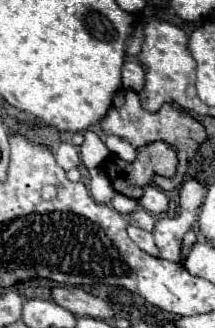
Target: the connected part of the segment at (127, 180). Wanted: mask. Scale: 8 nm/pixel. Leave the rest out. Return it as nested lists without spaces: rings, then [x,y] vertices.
[[[150,143],[136,151],[138,159],[134,163],[126,163],[118,157],[110,157],[106,161],[108,177],[112,187],[118,193],[126,193],[128,197],[138,197],[142,193],[142,185],[152,183],[154,175],[172,177],[178,165],[178,159],[166,143]]]

